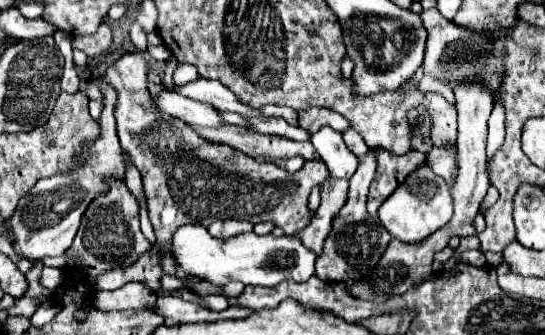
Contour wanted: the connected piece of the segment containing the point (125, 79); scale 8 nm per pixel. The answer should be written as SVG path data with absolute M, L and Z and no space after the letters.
M133 51L107 67L105 81L119 93L115 105L119 141L143 177L147 211L157 235L157 244L129 267L116 267L101 273L93 283L95 291L115 291L134 281L159 291L159 277L163 275L161 254L165 249L171 251L171 235L185 223L207 227L217 219L229 217L247 219L251 223L273 221L287 235L293 235L311 223L315 213L309 211L309 193L317 183L329 177L323 161L307 161L297 173L287 173L271 161L257 161L229 145L203 139L181 119L153 108L147 88L147 71L146 60Z

